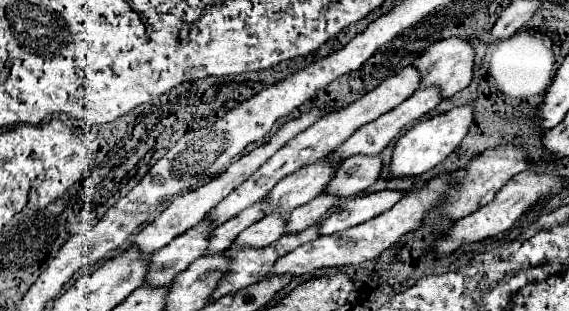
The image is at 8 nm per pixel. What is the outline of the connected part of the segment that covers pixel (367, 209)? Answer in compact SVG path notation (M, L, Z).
M383 190L383 192L363 194L357 198L345 198L341 202L341 206L319 224L319 234L329 236L339 230L363 224L363 222L391 210L399 200L401 200L399 190Z

